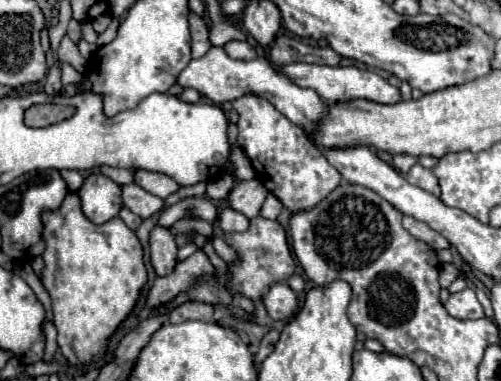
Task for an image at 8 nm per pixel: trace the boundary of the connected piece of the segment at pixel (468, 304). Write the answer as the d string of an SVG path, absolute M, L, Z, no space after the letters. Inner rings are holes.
M469 287L459 291L459 293L451 293L447 303L445 303L445 309L455 319L479 319L479 317L485 317L483 307L475 297L475 291L469 289Z

